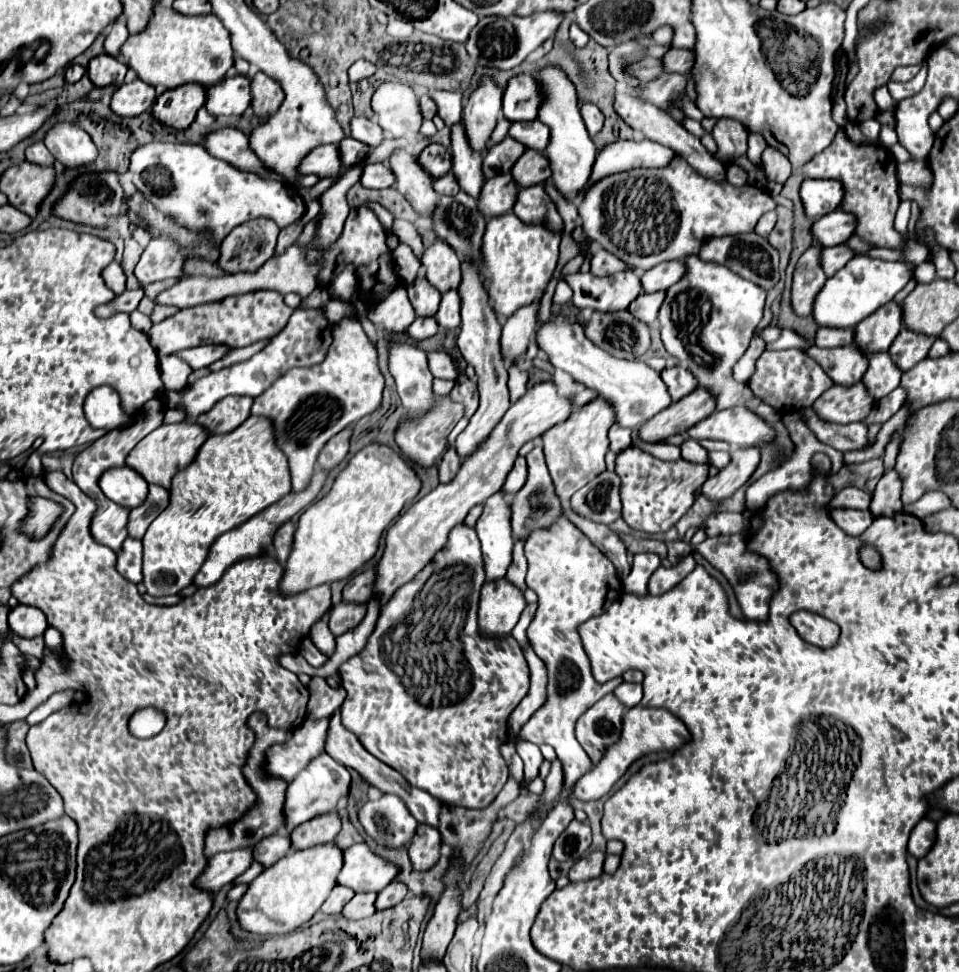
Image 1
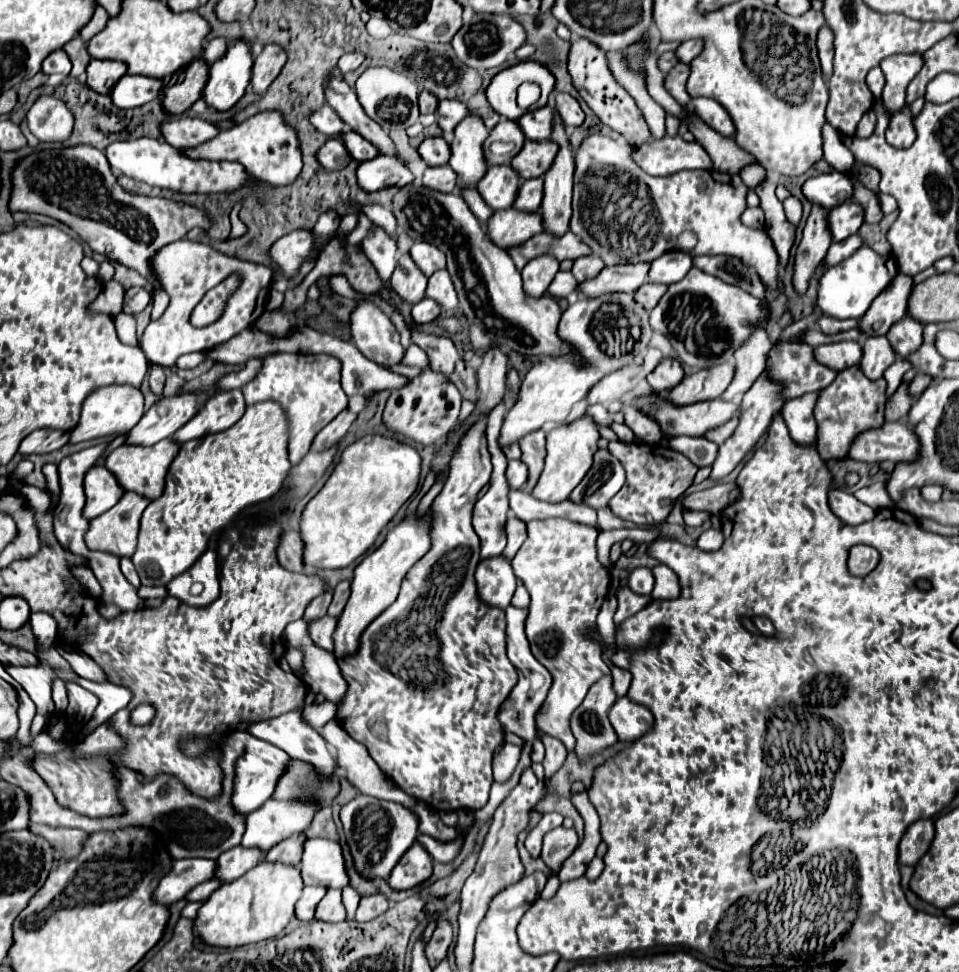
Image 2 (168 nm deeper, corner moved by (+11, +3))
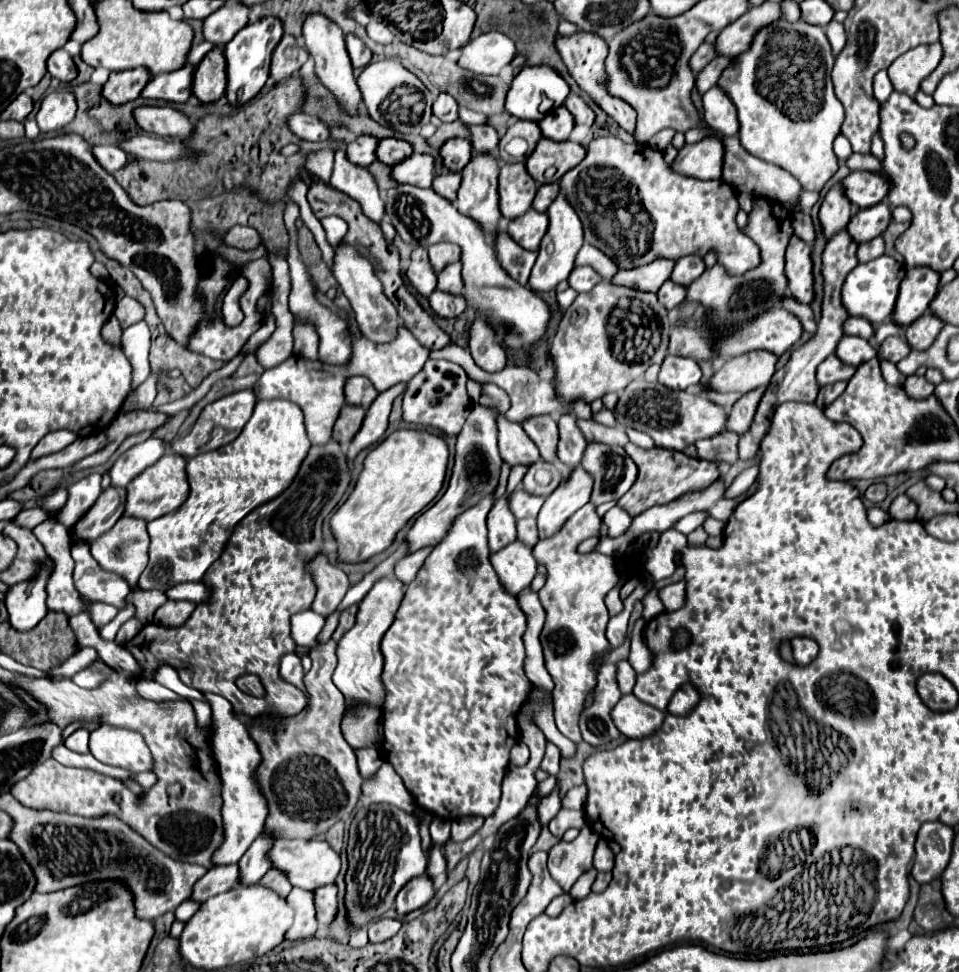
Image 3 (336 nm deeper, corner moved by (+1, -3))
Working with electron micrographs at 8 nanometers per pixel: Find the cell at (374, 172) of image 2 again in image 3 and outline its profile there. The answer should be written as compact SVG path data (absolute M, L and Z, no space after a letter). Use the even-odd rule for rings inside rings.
M412 154L408 160L392 168L392 178L400 184L412 184L420 188L430 188L434 178L434 158L428 154Z

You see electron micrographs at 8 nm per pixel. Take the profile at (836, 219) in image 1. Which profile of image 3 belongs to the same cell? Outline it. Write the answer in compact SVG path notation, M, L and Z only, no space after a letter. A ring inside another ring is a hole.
M884 200L872 208L860 210L848 222L848 232L856 242L868 242L880 236L890 222L892 222L892 210L890 210L890 204Z

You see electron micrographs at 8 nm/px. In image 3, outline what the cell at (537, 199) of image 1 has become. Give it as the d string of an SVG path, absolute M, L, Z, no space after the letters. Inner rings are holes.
M544 184L544 186L540 186L538 192L536 192L536 198L532 202L532 208L538 210L538 212L546 212L548 206L556 200L558 192L560 192L558 184Z

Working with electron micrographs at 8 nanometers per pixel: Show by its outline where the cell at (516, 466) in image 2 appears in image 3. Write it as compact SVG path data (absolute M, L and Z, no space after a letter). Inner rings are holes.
M538 460L530 466L528 474L524 476L524 490L534 496L550 496L562 482L562 474L554 468L554 464L548 464L544 460Z

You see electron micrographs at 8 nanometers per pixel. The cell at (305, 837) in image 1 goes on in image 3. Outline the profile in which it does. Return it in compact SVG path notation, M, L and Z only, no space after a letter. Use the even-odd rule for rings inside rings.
M274 868L268 870L262 878L260 878L260 886L264 888L272 888L278 896L288 896L288 892L292 890L292 884L288 884L288 878L282 872L276 872Z

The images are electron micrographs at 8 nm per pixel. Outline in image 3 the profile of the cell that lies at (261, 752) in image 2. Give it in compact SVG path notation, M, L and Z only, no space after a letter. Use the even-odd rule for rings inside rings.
M204 694L204 700L212 708L212 734L210 734L210 744L212 752L216 756L216 762L220 766L220 778L222 778L222 824L224 824L224 840L212 854L212 864L214 866L224 866L224 864L238 864L240 856L248 850L248 844L258 838L262 832L264 820L268 816L268 806L266 800L260 796L260 788L254 780L254 770L260 764L260 752L250 740L244 724L240 718L234 714L232 706L228 704L226 698L218 694Z

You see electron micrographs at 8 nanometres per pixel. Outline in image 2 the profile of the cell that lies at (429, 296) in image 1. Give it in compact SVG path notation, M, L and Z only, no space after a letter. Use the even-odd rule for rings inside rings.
M404 254L398 260L398 266L390 278L390 286L402 300L406 300L410 306L414 306L424 298L426 280L428 278L420 274L418 266L414 266L410 254Z

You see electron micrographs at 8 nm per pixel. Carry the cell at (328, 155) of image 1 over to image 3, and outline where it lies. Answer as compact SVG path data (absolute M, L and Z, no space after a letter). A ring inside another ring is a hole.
M364 134L364 136L358 136L358 140L354 140L352 144L348 144L348 158L354 162L354 164L360 164L360 166L370 166L372 162L376 162L376 146L378 146L378 138L376 136L370 136L370 134Z

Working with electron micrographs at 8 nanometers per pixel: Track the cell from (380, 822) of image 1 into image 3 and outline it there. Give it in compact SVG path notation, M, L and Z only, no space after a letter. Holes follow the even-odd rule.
M370 804L368 808L360 808L352 820L350 836L348 836L348 870L346 870L346 920L350 924L350 934L358 932L360 928L368 928L376 918L382 918L392 906L398 890L408 884L412 878L422 876L426 872L428 860L424 860L424 850L420 846L418 836L418 820L414 814L408 814L390 804Z

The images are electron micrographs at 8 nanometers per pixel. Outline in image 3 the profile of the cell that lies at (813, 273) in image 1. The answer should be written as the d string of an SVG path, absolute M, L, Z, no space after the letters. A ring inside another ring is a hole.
M842 182L834 184L828 190L828 194L820 206L820 222L822 222L826 238L836 234L850 222L850 208L852 208L852 204L848 202Z

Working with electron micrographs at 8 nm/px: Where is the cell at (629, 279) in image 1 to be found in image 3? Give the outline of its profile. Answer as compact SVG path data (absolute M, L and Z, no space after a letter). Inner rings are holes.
M654 260L646 266L632 268L632 270L620 270L612 282L624 284L628 288L640 288L644 292L658 292L660 286L670 278L674 268L674 260Z

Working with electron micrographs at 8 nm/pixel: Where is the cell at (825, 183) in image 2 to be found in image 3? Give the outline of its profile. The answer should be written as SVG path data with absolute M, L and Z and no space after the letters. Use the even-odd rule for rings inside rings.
M852 172L848 178L842 180L850 202L858 204L860 208L870 208L882 202L890 194L890 180L880 172Z

